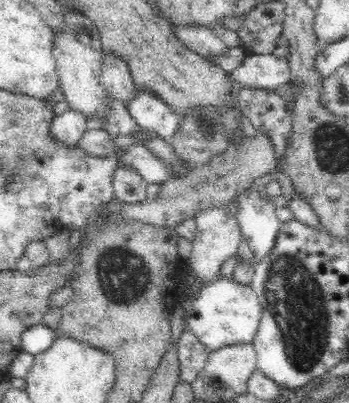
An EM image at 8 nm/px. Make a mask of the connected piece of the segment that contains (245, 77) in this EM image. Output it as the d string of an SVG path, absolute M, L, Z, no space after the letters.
M248 53L243 65L231 71L232 78L238 87L275 90L285 83L291 82L291 67L287 57L279 59L273 54Z

